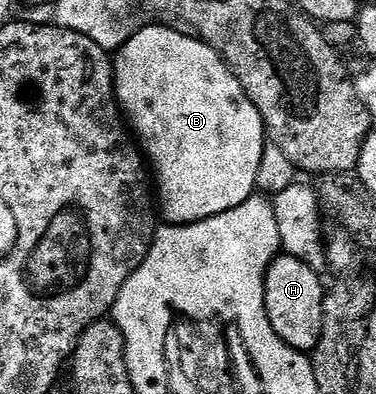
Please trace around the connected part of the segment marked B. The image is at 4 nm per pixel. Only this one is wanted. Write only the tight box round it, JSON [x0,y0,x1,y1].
[113,25,267,224]

